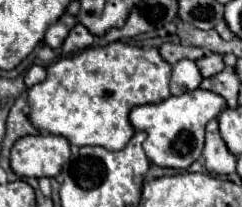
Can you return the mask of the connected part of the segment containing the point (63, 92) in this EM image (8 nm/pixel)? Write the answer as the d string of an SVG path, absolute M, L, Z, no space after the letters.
M113 42L105 48L91 46L75 56L59 58L45 70L47 78L29 88L29 120L37 130L65 136L75 146L121 150L135 134L129 122L131 108L171 96L171 64L159 56L157 48L145 50L125 42Z

